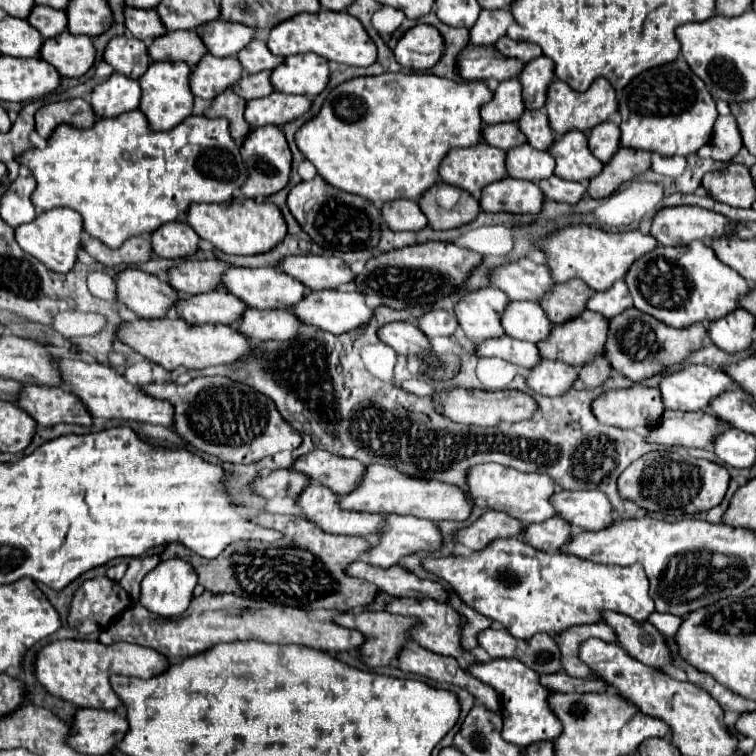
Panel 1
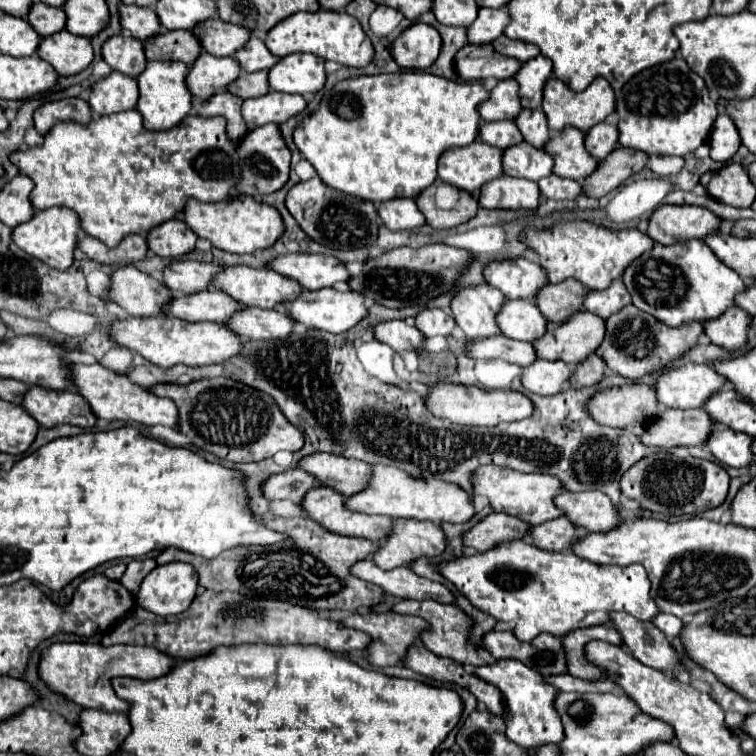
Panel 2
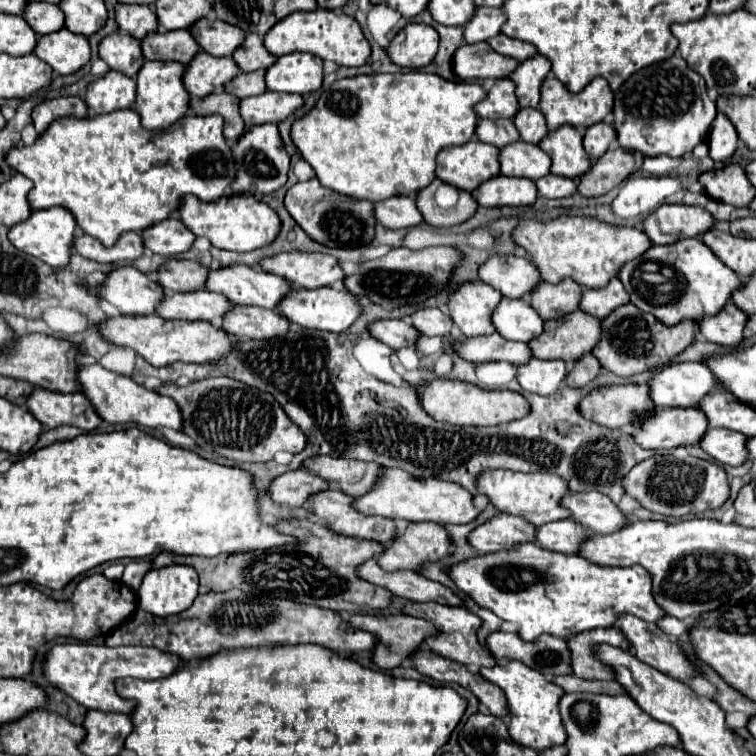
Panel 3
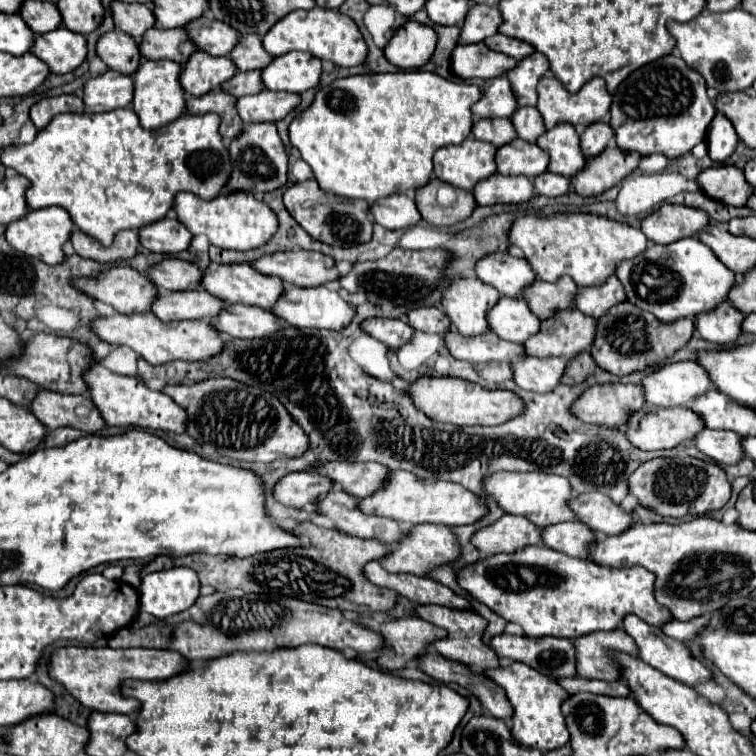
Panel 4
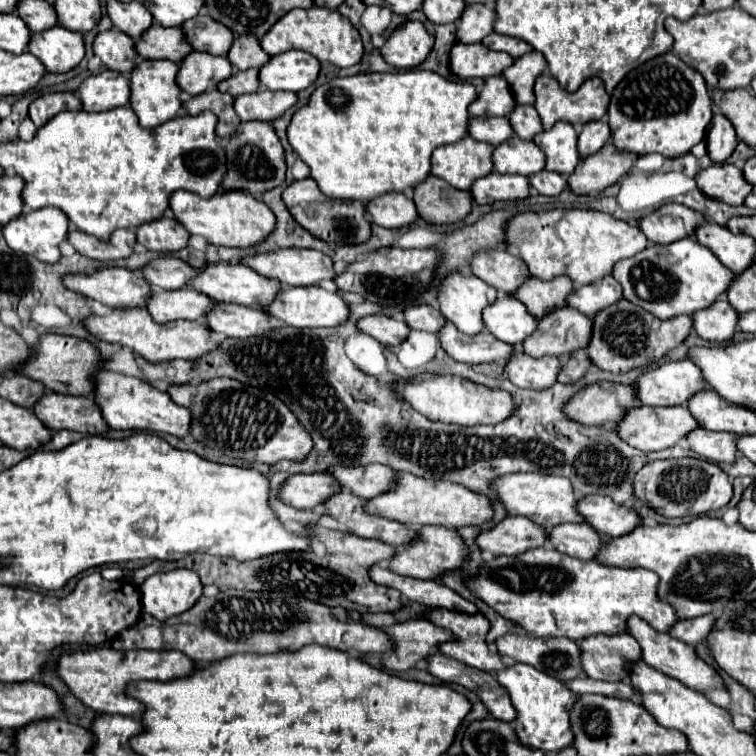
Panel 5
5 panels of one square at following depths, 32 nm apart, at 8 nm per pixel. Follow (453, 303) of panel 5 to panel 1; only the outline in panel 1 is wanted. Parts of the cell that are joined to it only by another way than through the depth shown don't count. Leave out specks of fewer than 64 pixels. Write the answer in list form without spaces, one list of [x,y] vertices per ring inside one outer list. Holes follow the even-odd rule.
[[[480,288],[478,292],[464,294],[454,310],[468,340],[480,344],[490,338],[502,338],[506,332],[500,318],[508,302],[508,296],[500,288]]]

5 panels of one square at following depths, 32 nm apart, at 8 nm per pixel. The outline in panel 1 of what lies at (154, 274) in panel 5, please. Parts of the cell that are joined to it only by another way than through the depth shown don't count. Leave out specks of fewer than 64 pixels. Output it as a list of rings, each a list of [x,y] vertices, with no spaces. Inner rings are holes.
[[[218,258],[212,260],[186,260],[172,268],[168,272],[170,286],[176,286],[176,290],[184,296],[196,296],[212,290],[222,290],[222,276],[230,268],[228,262],[222,262]]]

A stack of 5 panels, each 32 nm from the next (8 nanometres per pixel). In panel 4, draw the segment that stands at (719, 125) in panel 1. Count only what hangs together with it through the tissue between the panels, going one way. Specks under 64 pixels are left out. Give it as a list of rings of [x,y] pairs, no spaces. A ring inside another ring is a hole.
[[[718,112],[714,116],[714,120],[710,124],[710,132],[708,132],[708,156],[714,162],[722,164],[736,150],[736,144],[738,144],[738,136],[734,134],[732,122],[724,114]]]

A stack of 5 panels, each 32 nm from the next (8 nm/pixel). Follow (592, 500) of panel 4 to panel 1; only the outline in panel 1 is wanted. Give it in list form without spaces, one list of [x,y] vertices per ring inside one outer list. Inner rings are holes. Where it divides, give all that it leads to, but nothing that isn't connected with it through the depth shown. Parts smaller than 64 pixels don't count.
[[[558,490],[550,504],[576,530],[602,530],[602,526],[614,522],[610,500],[600,490]]]

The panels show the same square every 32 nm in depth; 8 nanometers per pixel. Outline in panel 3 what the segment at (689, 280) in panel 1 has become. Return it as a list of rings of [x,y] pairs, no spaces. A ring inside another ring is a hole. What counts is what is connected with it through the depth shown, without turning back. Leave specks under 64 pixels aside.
[[[700,238],[678,240],[670,246],[654,244],[642,256],[630,260],[618,276],[630,294],[630,302],[654,314],[666,326],[716,316],[732,300],[732,294],[744,286],[734,270],[718,262],[714,252]]]

